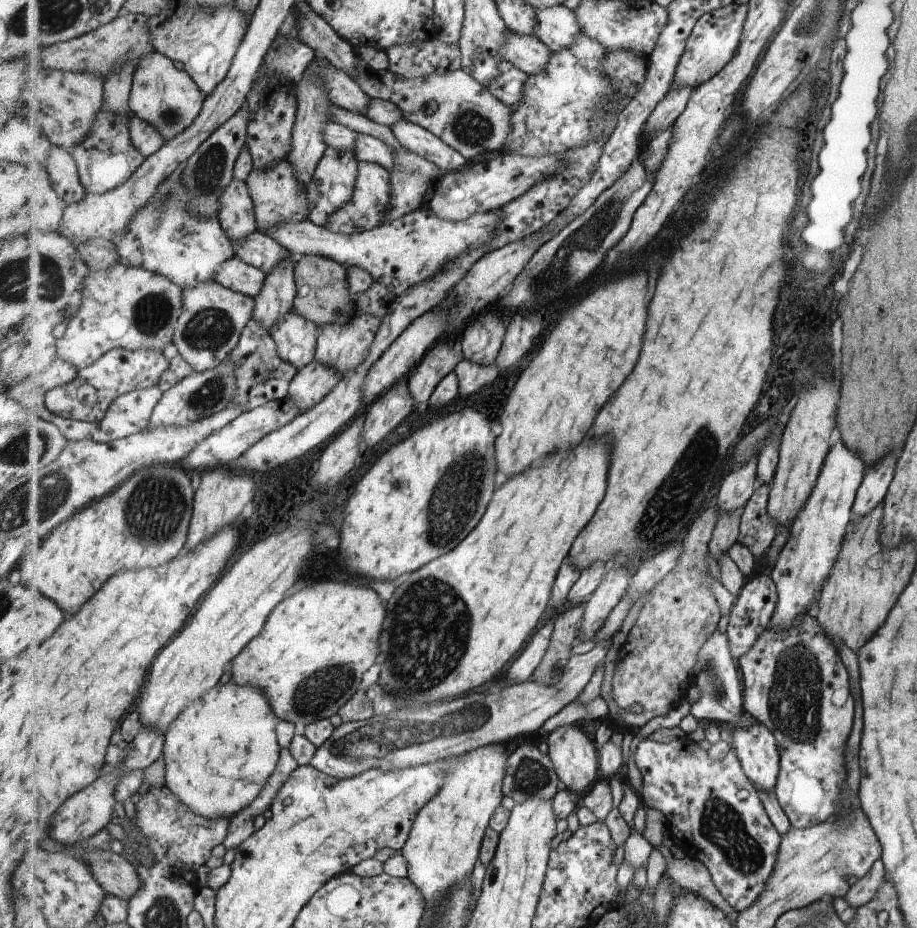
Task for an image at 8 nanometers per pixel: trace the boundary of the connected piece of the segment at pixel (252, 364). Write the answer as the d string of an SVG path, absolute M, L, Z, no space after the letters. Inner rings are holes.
M253 318L244 328L240 341L227 359L231 359L236 364L234 371L238 378L238 389L232 404L241 405L245 411L253 410L258 406L267 404L269 401L287 397L290 391L290 384L299 372L295 365L287 363L286 360L281 358L272 334ZM279 366L281 366L281 372L279 372ZM261 376L263 376L263 384L269 384L271 378L279 378L281 384L277 384L277 390L263 390L261 394L249 390L249 388L253 388L257 378L261 378Z

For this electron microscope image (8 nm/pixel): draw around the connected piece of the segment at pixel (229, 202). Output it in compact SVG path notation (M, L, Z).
M234 177L224 188L219 204L221 224L231 239L242 241L258 229L255 203L244 180Z

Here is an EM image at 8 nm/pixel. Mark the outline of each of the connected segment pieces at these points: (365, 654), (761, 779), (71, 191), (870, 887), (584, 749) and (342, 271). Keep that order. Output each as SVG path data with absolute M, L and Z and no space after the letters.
M321 582L321 584L315 584L315 586L309 586L293 596L287 596L285 602L281 602L281 606L277 606L277 610L273 610L273 614L269 616L269 622L265 624L265 630L239 654L239 658L231 663L231 680L239 683L240 685L253 685L264 690L264 693L269 697L271 706L279 720L285 720L297 724L299 732L297 734L304 734L305 727L312 725L313 722L317 722L323 719L331 718L335 714L339 714L341 707L345 706L346 702L349 702L353 695L361 690L361 680L363 680L363 674L375 664L377 656L379 656L379 638L381 638L381 630L383 630L383 622L385 622L385 616L387 616L387 604L379 598L379 594L369 588L369 586L361 586L361 584L339 584L339 582Z
M752 718L753 722L746 727L732 729L732 742L737 756L740 758L745 774L754 782L757 789L761 791L775 791L778 778L780 776L780 747L776 734L761 721Z
M53 146L48 158L50 181L67 206L81 202L87 192L82 185L74 156L64 148Z
M877 860L872 866L872 869L850 887L845 898L839 903L840 906L849 905L860 909L862 906L869 904L877 894L883 880L884 868L882 862Z
M579 725L559 726L549 734L547 743L562 787L581 798L581 792L599 778L597 744Z
M316 254L302 255L296 260L298 288L294 310L299 316L314 322L318 328L327 325L345 325L359 313L357 294L349 290L348 267L329 257Z

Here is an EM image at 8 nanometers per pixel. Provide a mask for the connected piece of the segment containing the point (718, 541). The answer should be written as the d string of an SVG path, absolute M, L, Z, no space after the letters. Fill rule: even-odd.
M741 507L732 510L730 513L723 513L717 521L712 541L710 542L710 553L713 558L720 562L720 558L727 553L727 550L738 542L740 535L740 522L744 513Z

